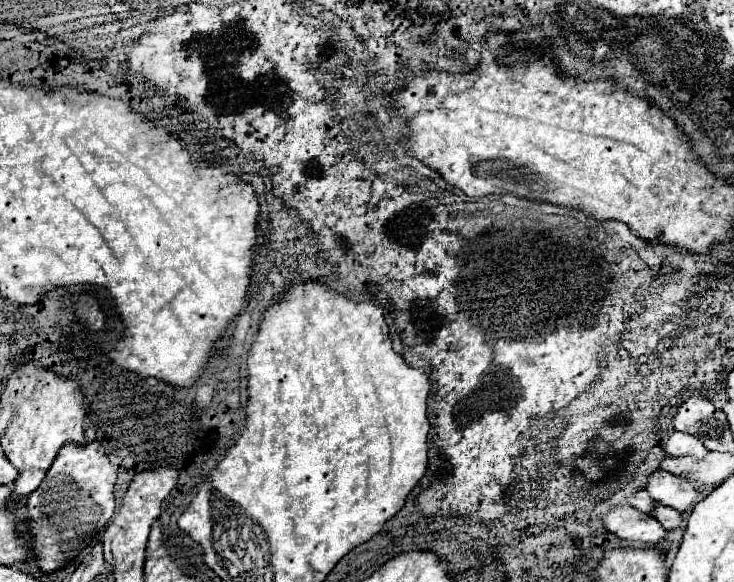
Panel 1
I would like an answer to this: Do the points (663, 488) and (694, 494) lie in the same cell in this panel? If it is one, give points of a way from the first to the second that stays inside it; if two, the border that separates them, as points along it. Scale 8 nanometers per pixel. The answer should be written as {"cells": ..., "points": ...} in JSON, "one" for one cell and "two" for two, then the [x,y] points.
{"cells":"one","points":[[668,491]]}

